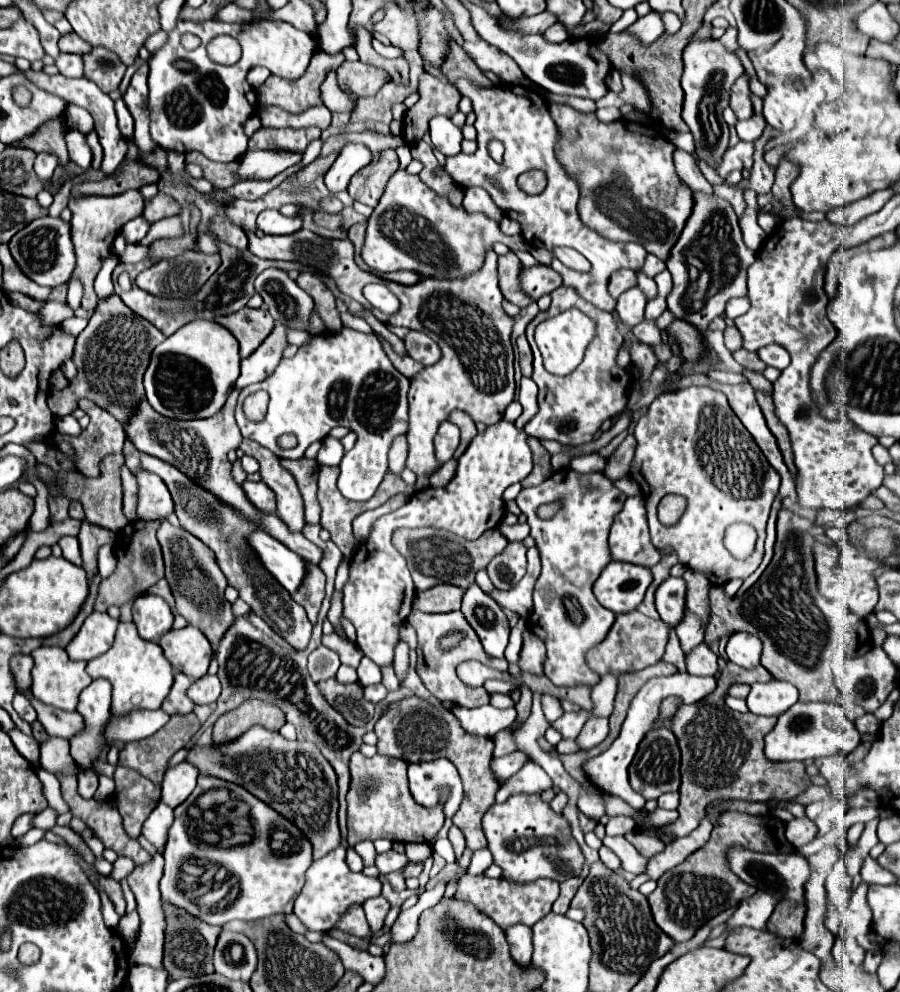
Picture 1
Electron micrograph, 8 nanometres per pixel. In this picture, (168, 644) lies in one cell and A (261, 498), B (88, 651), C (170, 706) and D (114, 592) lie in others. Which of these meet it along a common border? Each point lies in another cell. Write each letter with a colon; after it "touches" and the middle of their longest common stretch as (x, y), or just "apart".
A: apart
B: apart
C: touches (185, 675)
D: apart

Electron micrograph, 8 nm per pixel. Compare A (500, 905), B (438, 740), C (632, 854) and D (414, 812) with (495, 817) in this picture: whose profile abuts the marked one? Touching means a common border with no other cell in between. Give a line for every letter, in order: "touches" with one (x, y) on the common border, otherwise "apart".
A: touches (530, 881)
B: touches (482, 827)
C: apart
D: apart

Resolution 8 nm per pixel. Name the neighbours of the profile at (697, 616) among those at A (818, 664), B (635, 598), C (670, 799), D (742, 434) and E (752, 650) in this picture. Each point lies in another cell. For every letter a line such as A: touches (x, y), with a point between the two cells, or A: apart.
A: touches (709, 613)
B: apart
C: apart
D: touches (702, 572)
E: apart

